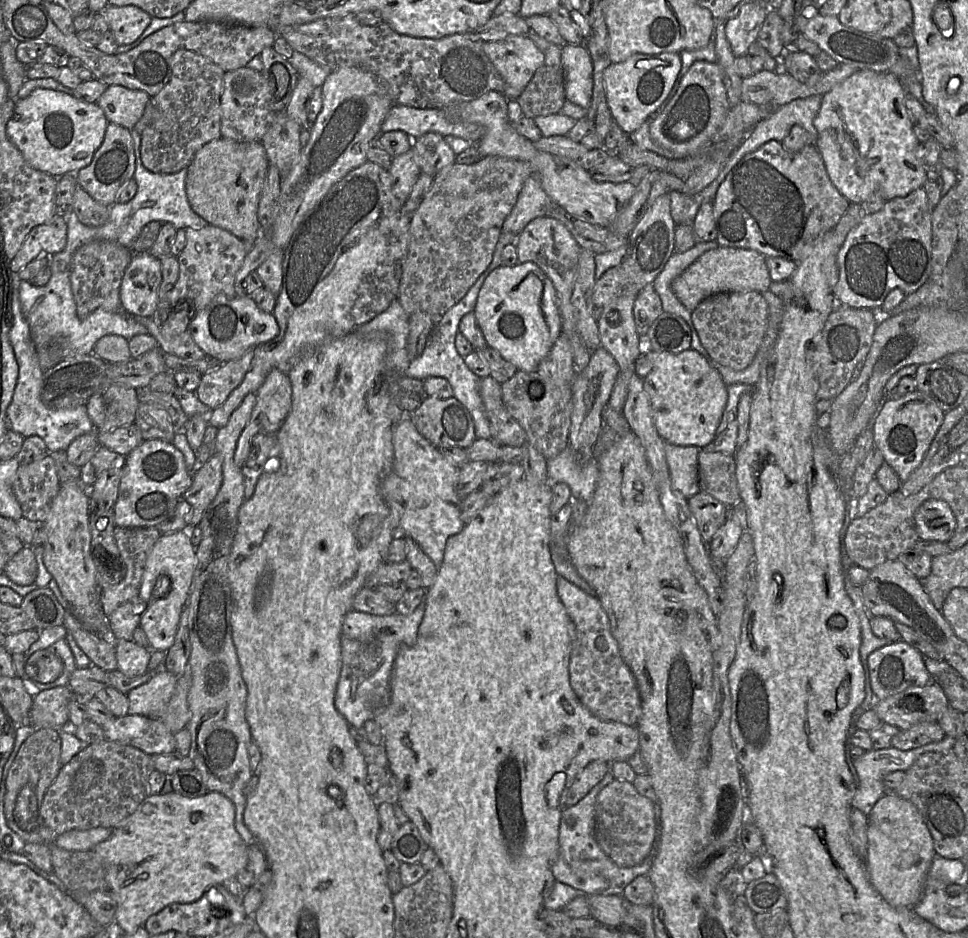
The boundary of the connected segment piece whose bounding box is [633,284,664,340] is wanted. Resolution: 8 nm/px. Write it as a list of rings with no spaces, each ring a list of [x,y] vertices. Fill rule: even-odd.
[[[648,284],[640,291],[633,312],[637,331],[644,340],[652,324],[664,312],[661,298],[653,284]]]

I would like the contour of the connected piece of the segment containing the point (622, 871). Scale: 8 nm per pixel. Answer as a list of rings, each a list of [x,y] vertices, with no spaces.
[[[608,770],[602,780],[597,783],[577,804],[566,807],[561,815],[559,826],[559,854],[552,865],[552,873],[556,881],[566,884],[584,895],[622,895],[625,887],[638,876],[646,876],[656,855],[661,836],[661,809],[655,804],[656,834],[651,853],[637,866],[619,867],[602,850],[596,840],[595,805],[600,791],[614,780],[613,773]]]

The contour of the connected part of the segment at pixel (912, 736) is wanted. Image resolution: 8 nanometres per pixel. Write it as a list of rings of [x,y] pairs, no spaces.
[[[923,722],[909,729],[900,730],[891,740],[897,749],[908,751],[932,742],[938,742],[945,736],[937,722]]]

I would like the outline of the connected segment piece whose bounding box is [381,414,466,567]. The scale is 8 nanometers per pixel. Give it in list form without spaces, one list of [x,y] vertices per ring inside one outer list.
[[[406,414],[393,430],[394,462],[391,471],[383,479],[381,493],[390,507],[397,532],[412,538],[437,565],[443,561],[448,538],[460,532],[466,523],[461,518],[461,501],[456,491],[459,469],[454,466],[431,442],[423,437],[415,427],[410,414]]]

